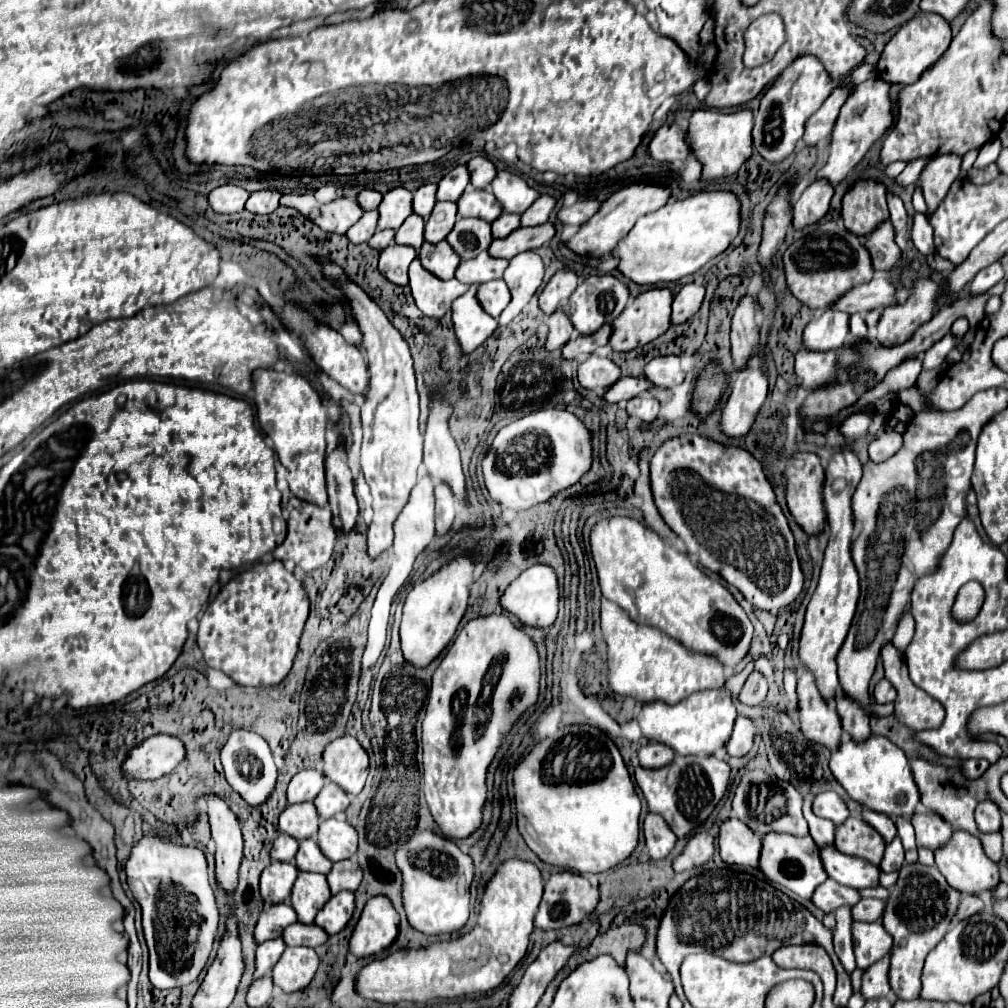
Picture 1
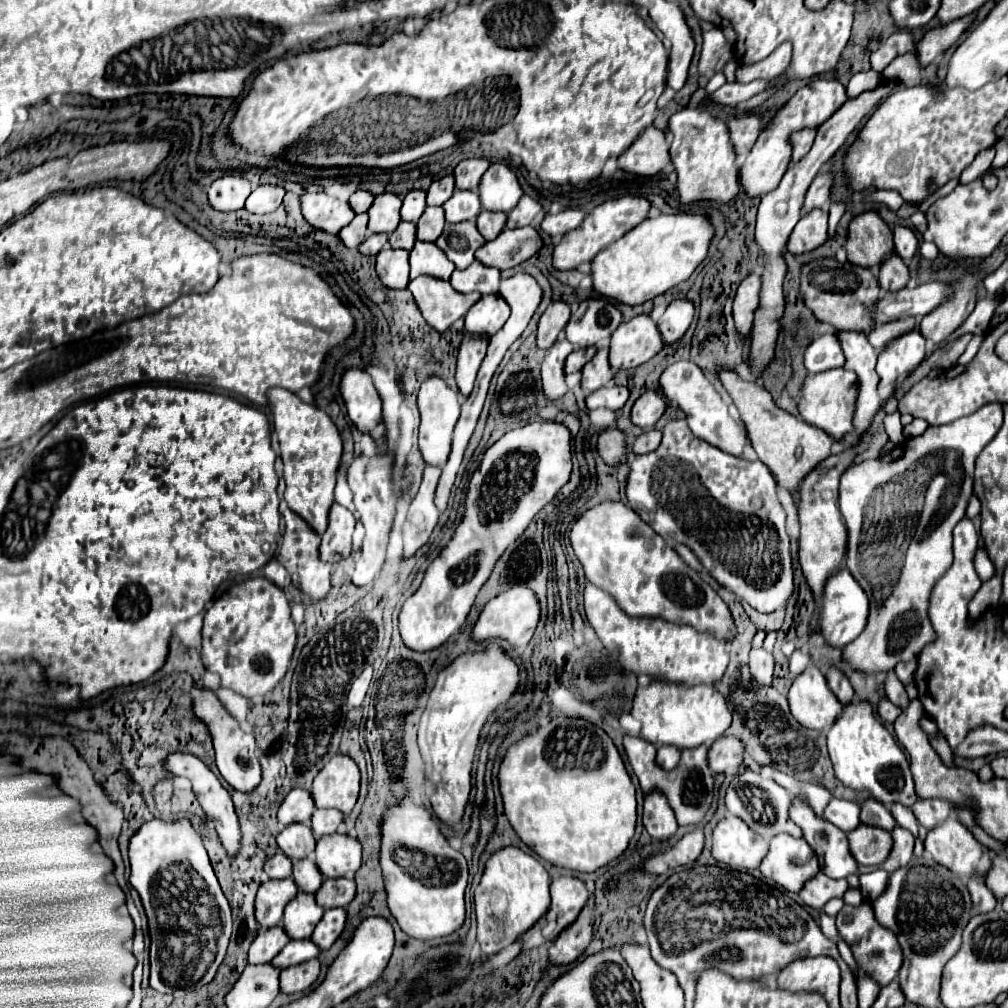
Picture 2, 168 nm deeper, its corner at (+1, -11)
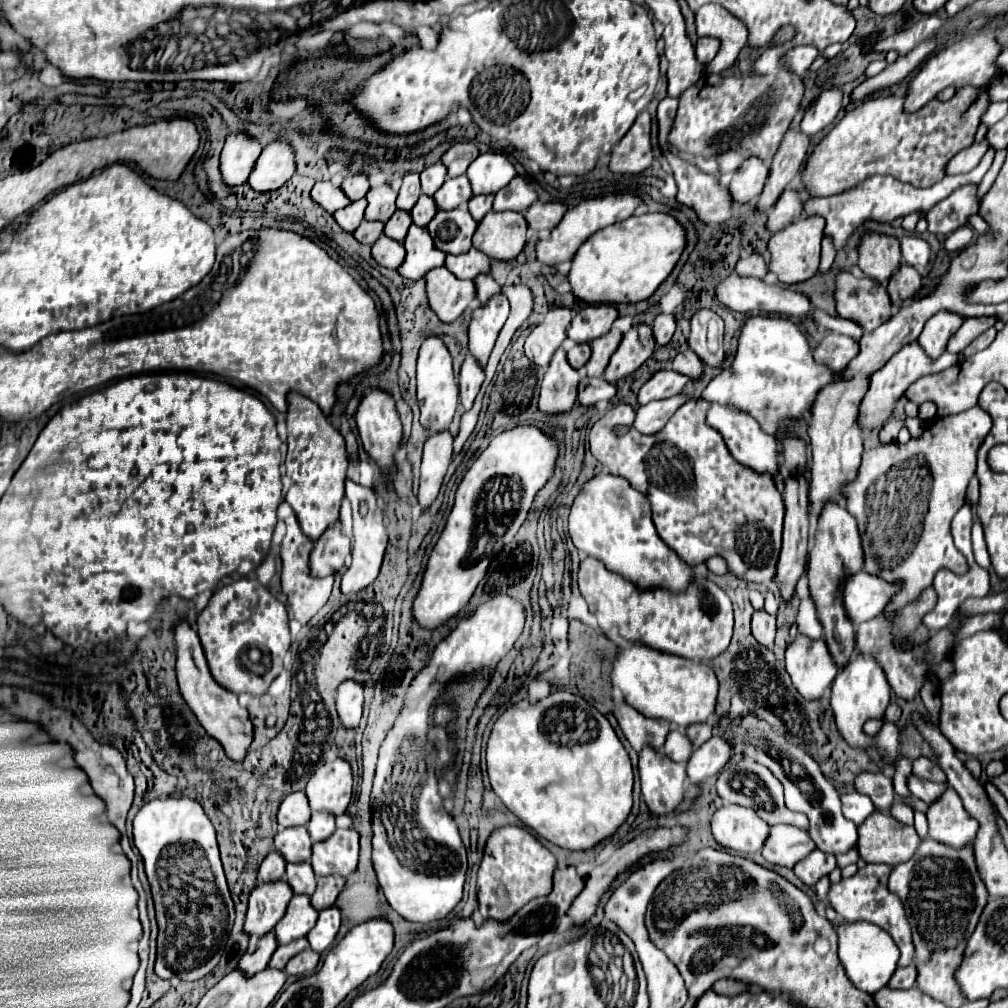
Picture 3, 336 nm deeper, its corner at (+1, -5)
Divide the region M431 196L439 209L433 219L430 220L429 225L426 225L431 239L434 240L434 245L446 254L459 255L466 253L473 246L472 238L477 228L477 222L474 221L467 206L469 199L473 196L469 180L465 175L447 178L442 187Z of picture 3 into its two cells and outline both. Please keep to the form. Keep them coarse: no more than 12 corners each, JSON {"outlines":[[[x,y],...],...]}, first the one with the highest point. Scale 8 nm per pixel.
{"outlines":[[[465,175],[445,179],[431,196],[439,210],[467,204],[473,193]],[[467,204],[426,225],[436,248],[470,250],[477,222]]]}

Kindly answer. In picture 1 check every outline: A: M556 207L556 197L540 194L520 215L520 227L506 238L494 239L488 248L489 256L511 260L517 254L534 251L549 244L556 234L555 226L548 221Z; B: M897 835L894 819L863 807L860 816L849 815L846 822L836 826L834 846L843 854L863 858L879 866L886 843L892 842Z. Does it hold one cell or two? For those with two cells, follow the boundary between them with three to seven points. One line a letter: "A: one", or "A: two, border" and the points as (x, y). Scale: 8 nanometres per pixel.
A: two, border (547, 221), (536, 225), (520, 226)
B: two, border (860, 815), (878, 831), (886, 842)

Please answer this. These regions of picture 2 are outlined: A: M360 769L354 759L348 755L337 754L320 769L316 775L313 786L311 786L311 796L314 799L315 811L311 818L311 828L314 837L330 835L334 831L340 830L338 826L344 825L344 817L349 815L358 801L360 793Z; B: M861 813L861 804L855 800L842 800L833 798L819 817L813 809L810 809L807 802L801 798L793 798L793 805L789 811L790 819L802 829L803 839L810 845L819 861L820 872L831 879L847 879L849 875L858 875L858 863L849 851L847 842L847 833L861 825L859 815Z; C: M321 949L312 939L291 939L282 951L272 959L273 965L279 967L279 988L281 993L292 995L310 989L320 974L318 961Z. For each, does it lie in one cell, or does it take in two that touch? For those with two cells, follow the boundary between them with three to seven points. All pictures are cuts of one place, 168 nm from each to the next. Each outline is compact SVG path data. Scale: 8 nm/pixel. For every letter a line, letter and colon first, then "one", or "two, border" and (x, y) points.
A: two, border (315, 808), (335, 808), (345, 815)
B: two, border (822, 817), (825, 817), (846, 833)
C: two, border (316, 958), (310, 958), (280, 969)

